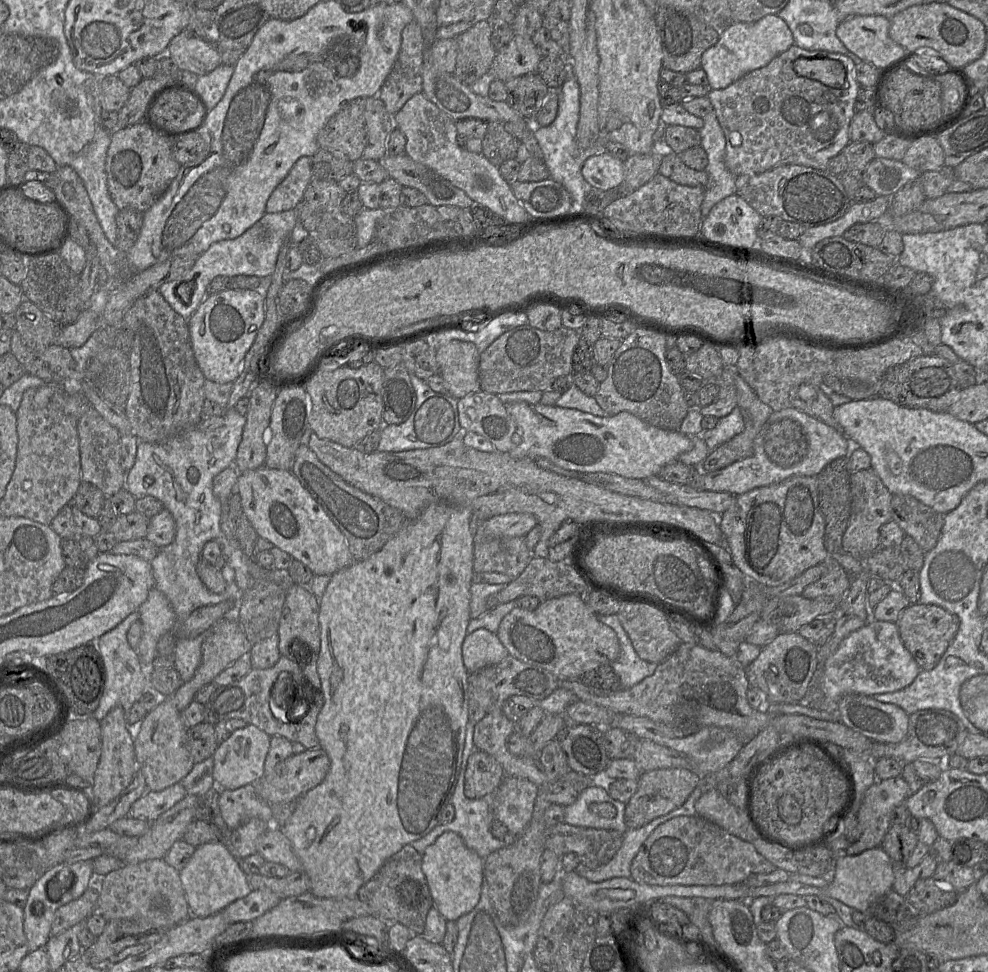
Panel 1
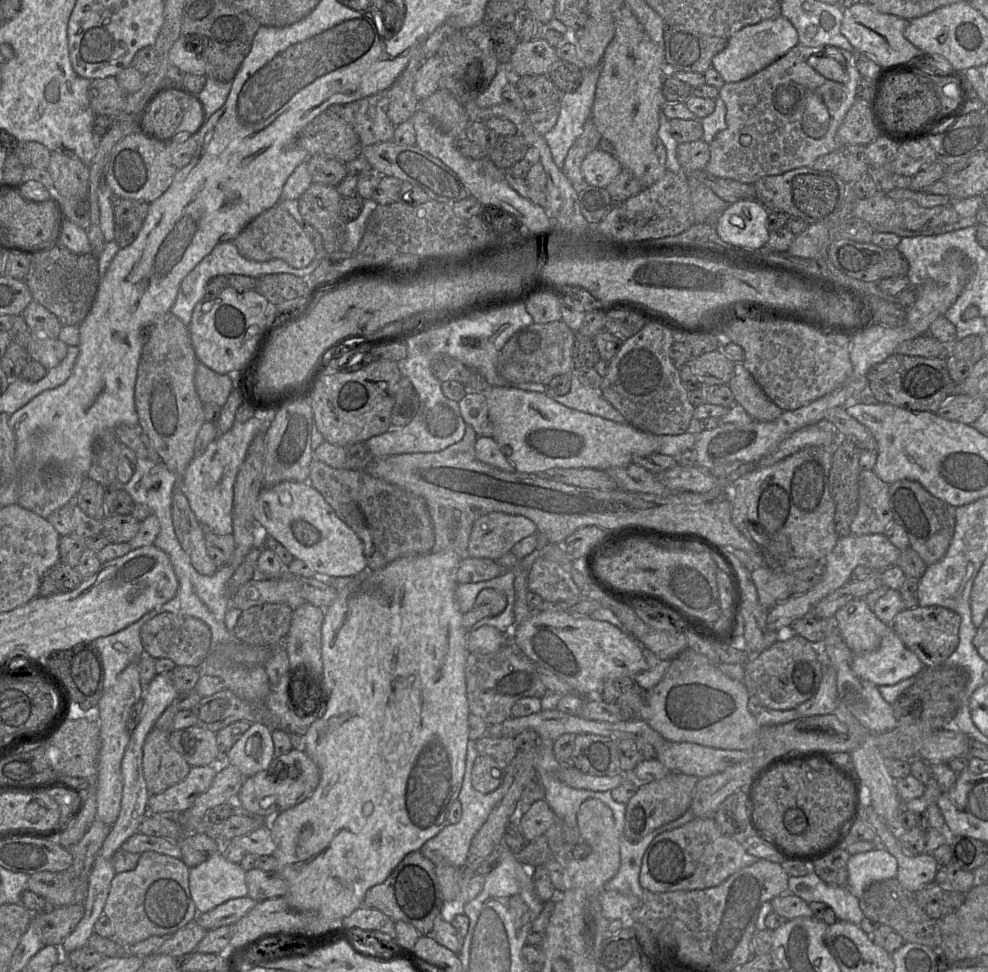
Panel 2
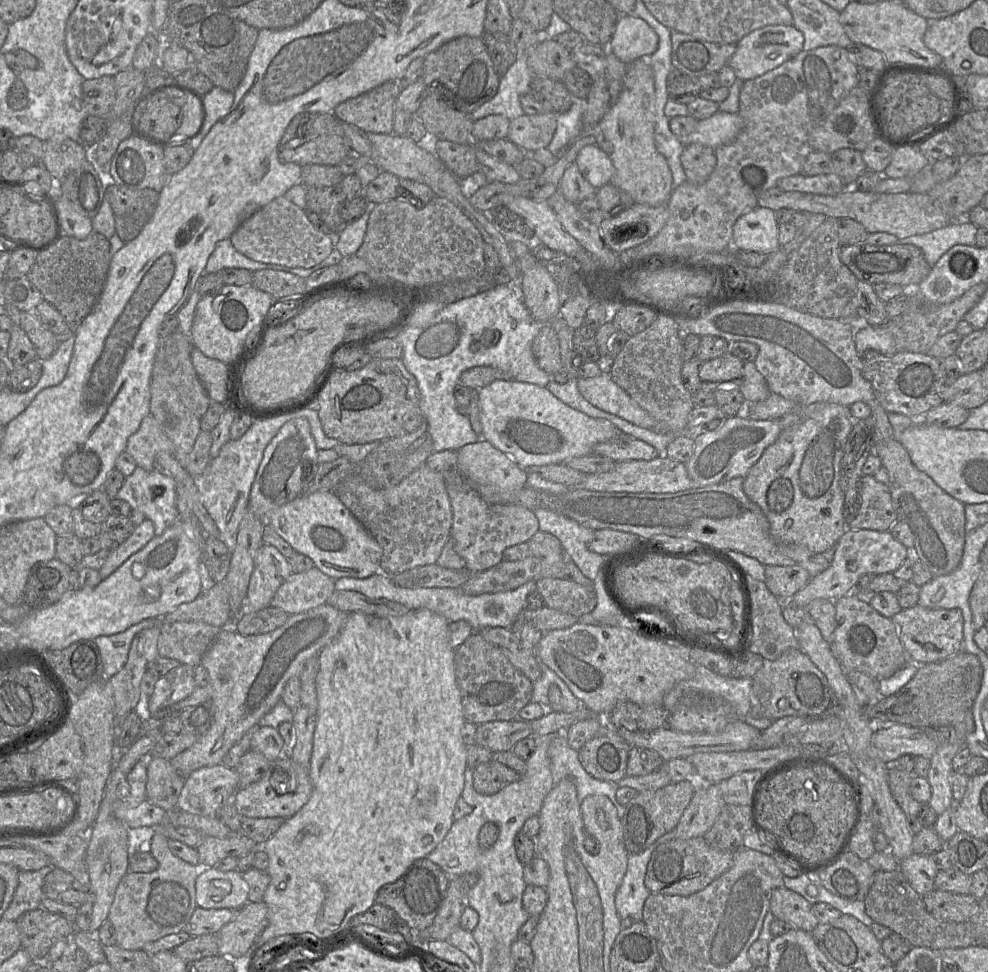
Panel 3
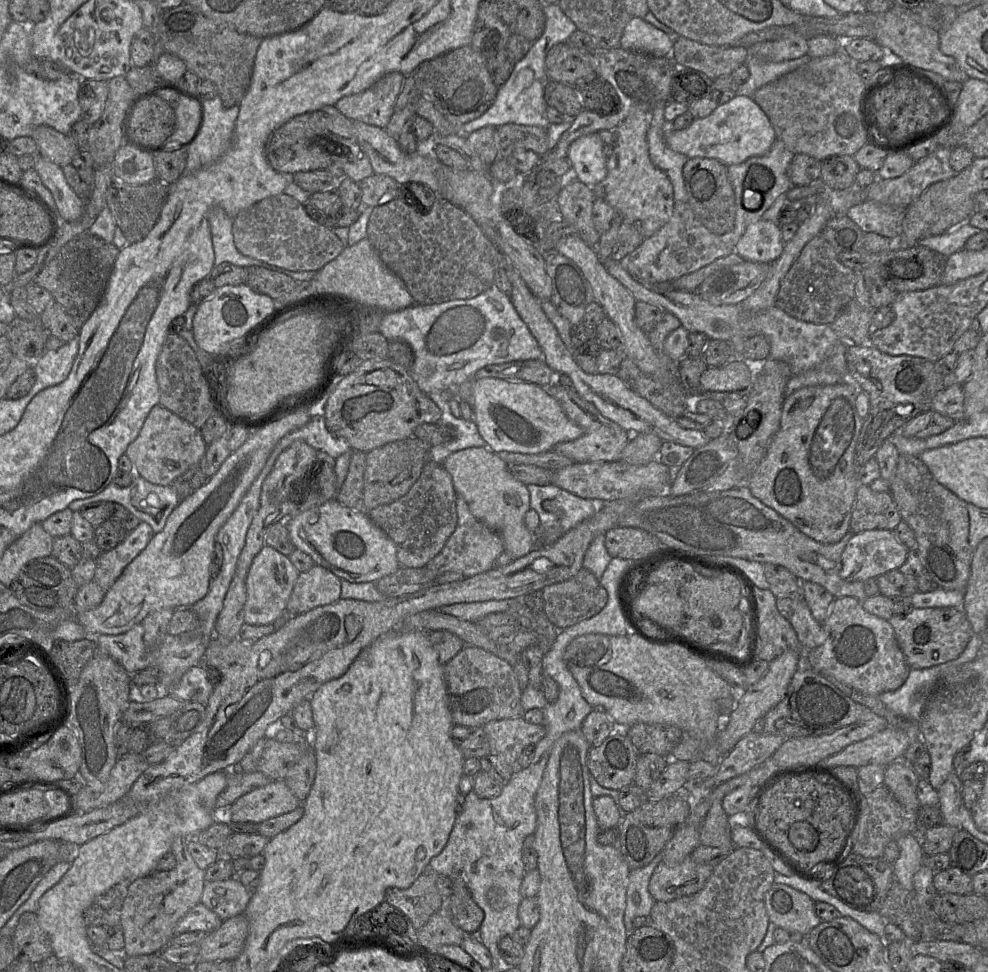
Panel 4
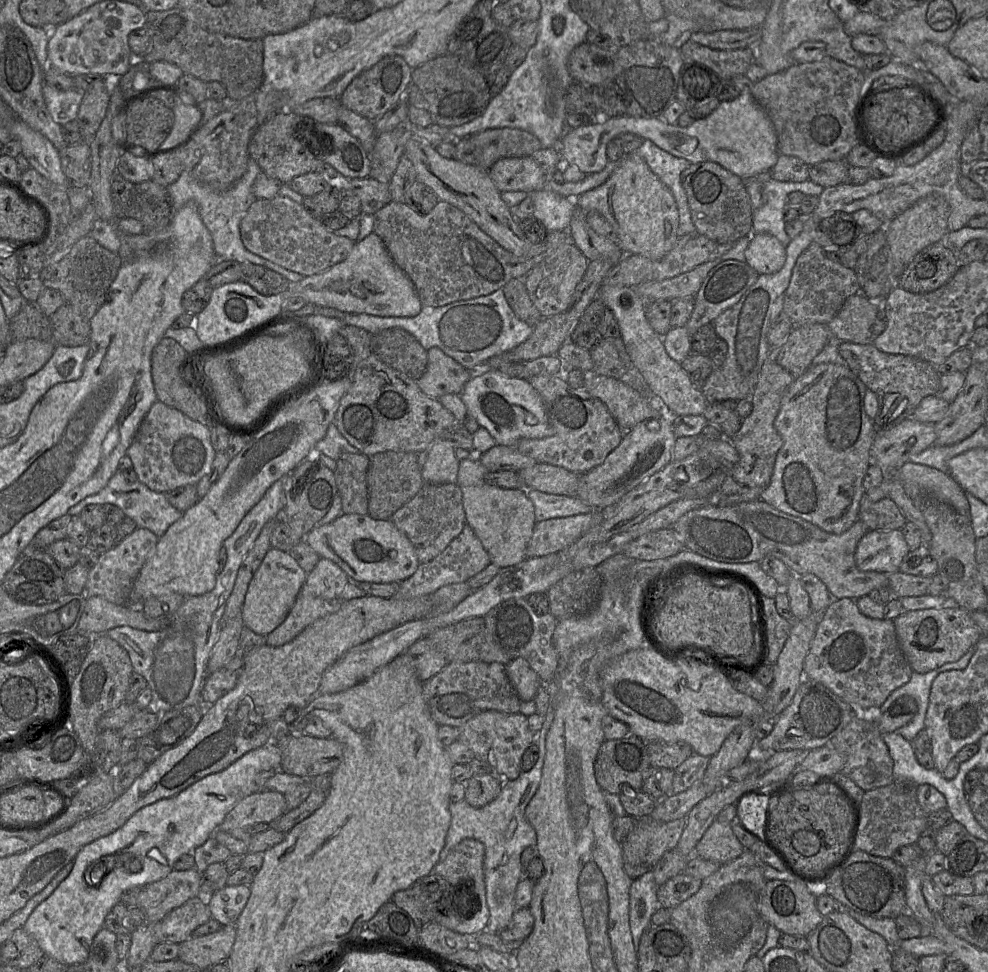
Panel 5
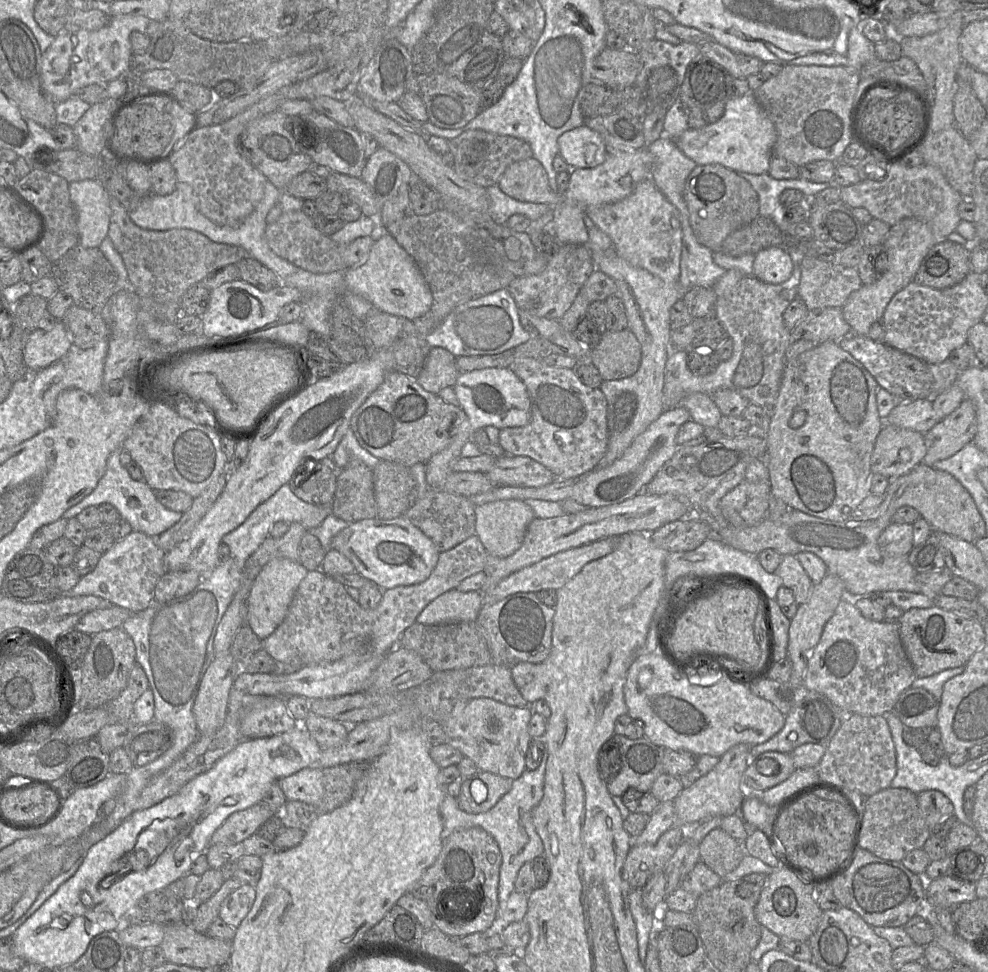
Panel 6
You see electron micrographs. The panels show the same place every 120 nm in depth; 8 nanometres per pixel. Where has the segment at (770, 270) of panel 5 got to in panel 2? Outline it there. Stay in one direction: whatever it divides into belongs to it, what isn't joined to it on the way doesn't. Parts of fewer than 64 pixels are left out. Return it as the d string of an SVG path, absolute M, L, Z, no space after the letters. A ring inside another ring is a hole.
M741 199L730 204L714 226L726 243L744 249L760 249L767 245L769 211L756 199Z

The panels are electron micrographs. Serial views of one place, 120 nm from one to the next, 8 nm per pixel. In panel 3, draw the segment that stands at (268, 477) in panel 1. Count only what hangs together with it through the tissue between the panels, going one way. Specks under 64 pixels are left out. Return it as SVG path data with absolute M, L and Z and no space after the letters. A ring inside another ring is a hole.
M333 491L301 495L270 512L268 522L296 552L310 557L317 568L334 580L386 573L381 568L381 546Z

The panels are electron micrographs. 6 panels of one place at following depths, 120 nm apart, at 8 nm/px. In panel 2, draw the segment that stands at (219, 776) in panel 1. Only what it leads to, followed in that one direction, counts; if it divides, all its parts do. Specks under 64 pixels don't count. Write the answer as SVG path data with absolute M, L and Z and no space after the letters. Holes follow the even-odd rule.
M252 723L229 750L224 763L236 767L248 778L265 770L273 759L272 731L262 723Z

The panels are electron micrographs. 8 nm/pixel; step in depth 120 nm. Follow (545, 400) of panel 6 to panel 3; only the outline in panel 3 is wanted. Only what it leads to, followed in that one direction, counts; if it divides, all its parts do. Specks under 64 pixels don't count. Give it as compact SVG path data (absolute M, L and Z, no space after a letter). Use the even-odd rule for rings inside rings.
M623 432L609 441L597 443L592 453L610 457L615 462L653 460L660 455L658 450L650 444Z

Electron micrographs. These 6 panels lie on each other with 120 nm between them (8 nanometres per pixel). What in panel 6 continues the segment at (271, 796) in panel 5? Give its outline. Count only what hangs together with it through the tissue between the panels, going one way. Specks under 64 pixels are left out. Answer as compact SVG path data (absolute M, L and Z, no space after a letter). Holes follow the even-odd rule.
M262 802L231 814L214 832L209 845L235 845L256 833L268 818L274 815Z

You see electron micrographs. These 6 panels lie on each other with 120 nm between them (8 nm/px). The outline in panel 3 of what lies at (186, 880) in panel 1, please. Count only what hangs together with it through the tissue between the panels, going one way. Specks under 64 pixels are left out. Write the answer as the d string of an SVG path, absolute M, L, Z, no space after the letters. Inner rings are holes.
M215 867L202 868L196 878L198 907L204 909L230 908L239 910L248 900L248 886L237 870L221 871Z

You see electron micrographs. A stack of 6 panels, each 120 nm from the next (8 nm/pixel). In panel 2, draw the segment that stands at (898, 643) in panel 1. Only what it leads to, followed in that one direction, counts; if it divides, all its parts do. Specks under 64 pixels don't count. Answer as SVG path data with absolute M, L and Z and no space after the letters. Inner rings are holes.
M891 629L883 637L877 649L854 655L852 668L860 678L882 686L916 677L926 667Z

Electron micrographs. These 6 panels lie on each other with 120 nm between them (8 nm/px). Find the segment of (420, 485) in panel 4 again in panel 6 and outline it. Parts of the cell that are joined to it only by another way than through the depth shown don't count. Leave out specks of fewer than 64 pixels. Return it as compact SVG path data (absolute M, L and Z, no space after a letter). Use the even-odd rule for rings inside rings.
M429 488L424 496L415 500L402 516L421 530L441 553L475 535L474 508L469 497L448 493L438 488Z

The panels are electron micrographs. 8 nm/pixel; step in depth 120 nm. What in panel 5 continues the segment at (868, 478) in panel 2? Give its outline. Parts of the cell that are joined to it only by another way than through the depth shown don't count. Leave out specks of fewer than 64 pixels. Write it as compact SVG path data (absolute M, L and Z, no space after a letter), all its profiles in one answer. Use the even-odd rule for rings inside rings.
M866 495L860 502L858 520L867 526L868 531L902 529L907 522L905 516L890 498L885 497L873 502Z

